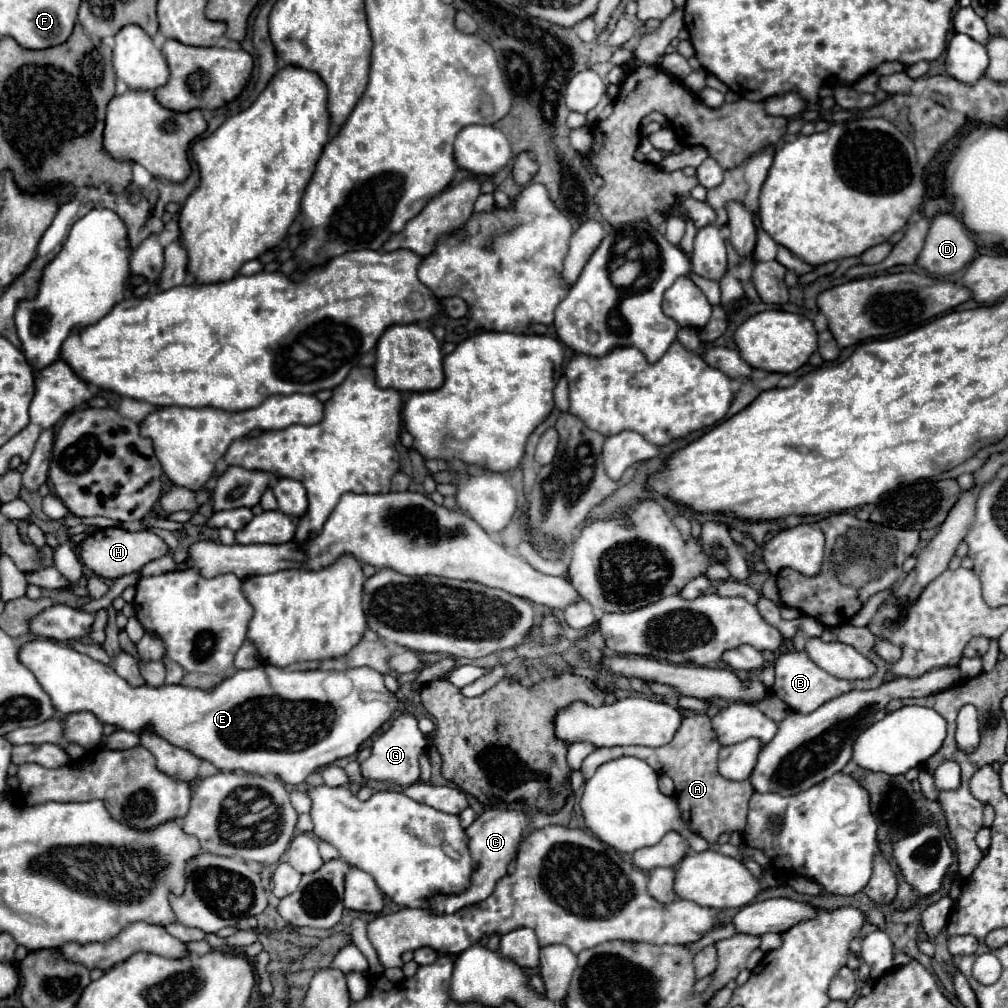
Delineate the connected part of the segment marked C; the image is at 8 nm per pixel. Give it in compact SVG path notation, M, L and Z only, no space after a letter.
M486 810L470 828L466 828L468 834L468 848L470 856L476 862L476 868L470 876L470 886L464 892L454 892L454 894L434 894L428 898L426 908L432 914L454 914L456 910L476 904L480 900L486 900L492 894L492 888L500 876L506 874L508 862L514 858L516 848L520 840L524 838L526 830L526 814L516 812L516 810Z

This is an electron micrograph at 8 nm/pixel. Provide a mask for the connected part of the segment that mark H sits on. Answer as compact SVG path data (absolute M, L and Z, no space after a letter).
M120 526L116 528L104 528L104 530L96 530L94 534L90 534L82 544L80 544L80 550L82 550L82 562L98 576L102 578L110 578L110 580L116 580L120 576L126 576L126 574L134 574L134 572L140 572L144 564L156 560L156 558L162 558L168 554L168 546L166 542L156 536L154 532L150 530L142 530L142 532L128 532Z

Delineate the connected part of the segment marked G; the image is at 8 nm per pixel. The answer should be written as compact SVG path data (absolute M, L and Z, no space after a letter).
M412 714L398 716L392 726L374 740L372 756L362 762L362 774L368 780L380 780L394 786L410 786L420 780L420 754L426 750L428 738L418 730L418 720Z

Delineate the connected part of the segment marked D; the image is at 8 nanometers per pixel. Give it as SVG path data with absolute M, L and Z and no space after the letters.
M938 214L918 256L918 264L934 274L954 274L976 254L976 244L966 226L952 214Z

